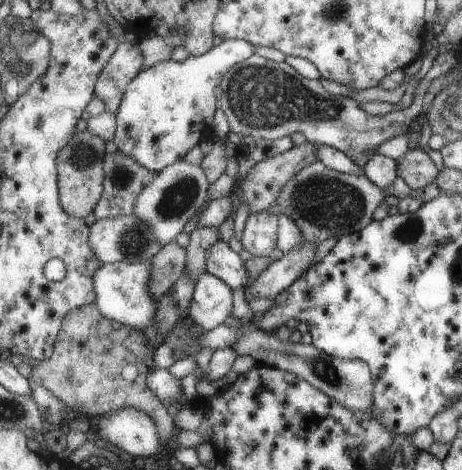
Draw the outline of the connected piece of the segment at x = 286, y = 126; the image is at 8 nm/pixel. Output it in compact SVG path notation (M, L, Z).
M252 54L225 72L219 100L229 122L229 130L242 138L274 140L302 132L311 143L337 148L358 166L365 167L376 156L380 144L407 132L412 120L421 113L430 82L432 80L419 82L413 103L408 108L384 115L369 115L357 101L332 95L324 90L318 79L302 76L289 60L276 62Z

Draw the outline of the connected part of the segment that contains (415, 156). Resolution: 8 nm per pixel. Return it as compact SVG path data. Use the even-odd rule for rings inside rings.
M408 149L404 156L397 159L397 163L399 176L412 190L424 189L438 176L438 168L428 156L428 150Z

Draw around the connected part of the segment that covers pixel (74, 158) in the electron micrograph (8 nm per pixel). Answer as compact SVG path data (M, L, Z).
M88 129L75 132L70 142L57 156L57 181L59 201L72 217L84 219L94 210L104 192L104 160L108 152L106 141Z

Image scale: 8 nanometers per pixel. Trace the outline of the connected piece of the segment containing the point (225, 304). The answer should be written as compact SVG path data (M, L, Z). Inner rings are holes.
M208 272L202 273L196 278L185 320L208 331L224 323L232 310L232 290L226 281Z

